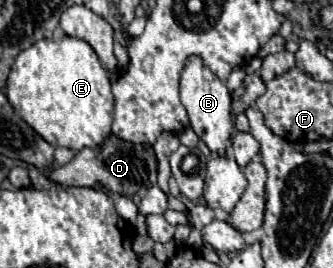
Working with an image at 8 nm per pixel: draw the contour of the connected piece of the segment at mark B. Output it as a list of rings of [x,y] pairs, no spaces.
[[[197,56],[189,58],[181,74],[181,102],[189,114],[191,128],[195,130],[195,134],[207,144],[213,154],[223,156],[225,150],[231,146],[231,134],[235,132],[231,114],[231,94],[225,84]]]

